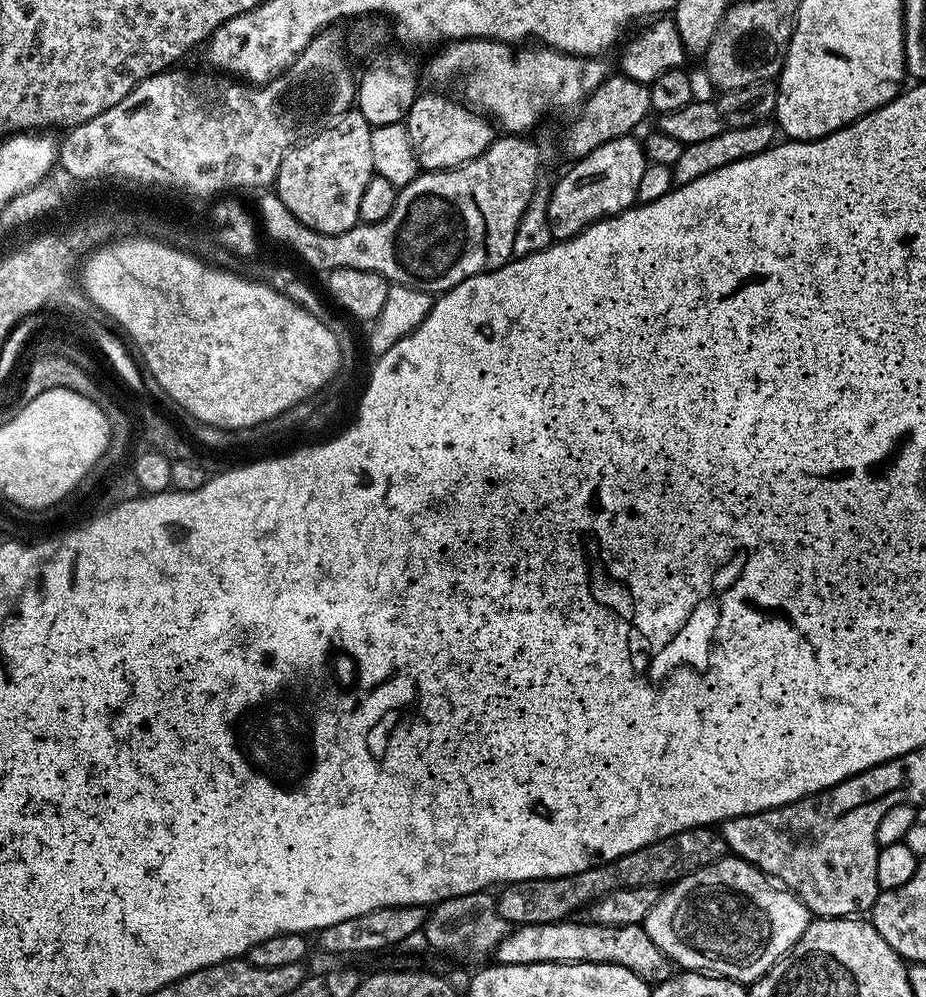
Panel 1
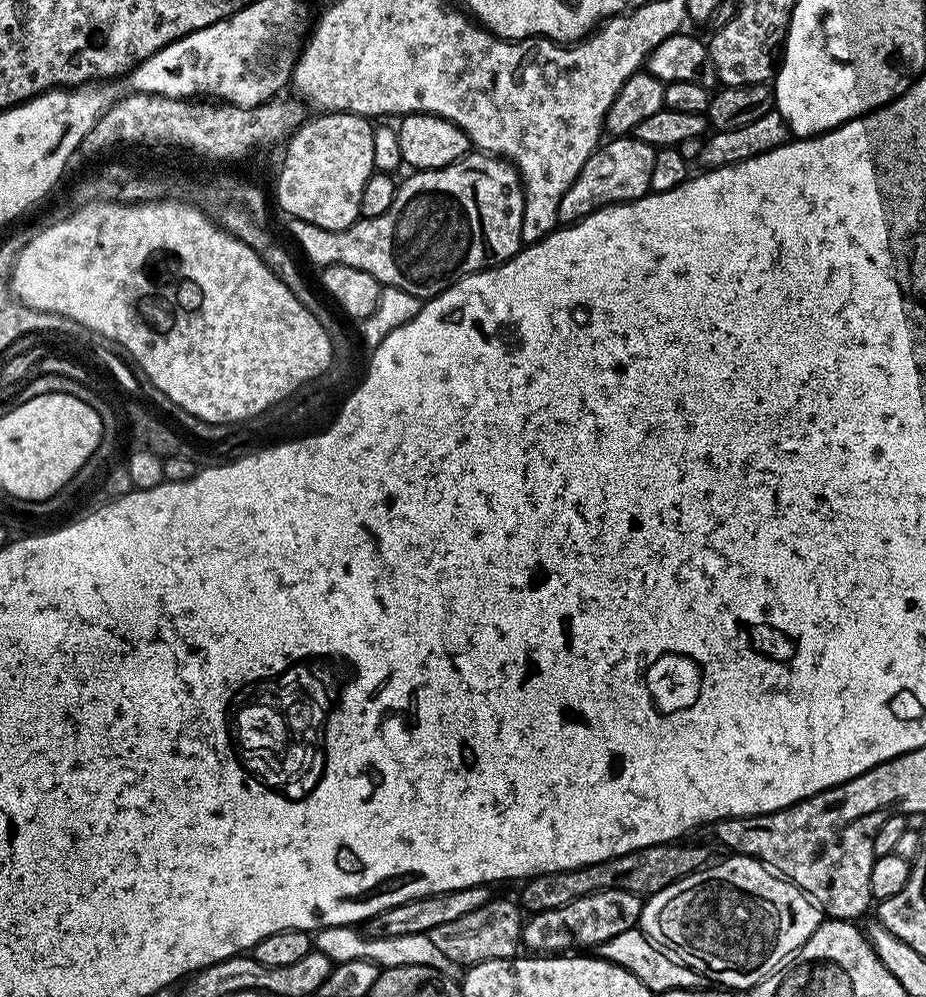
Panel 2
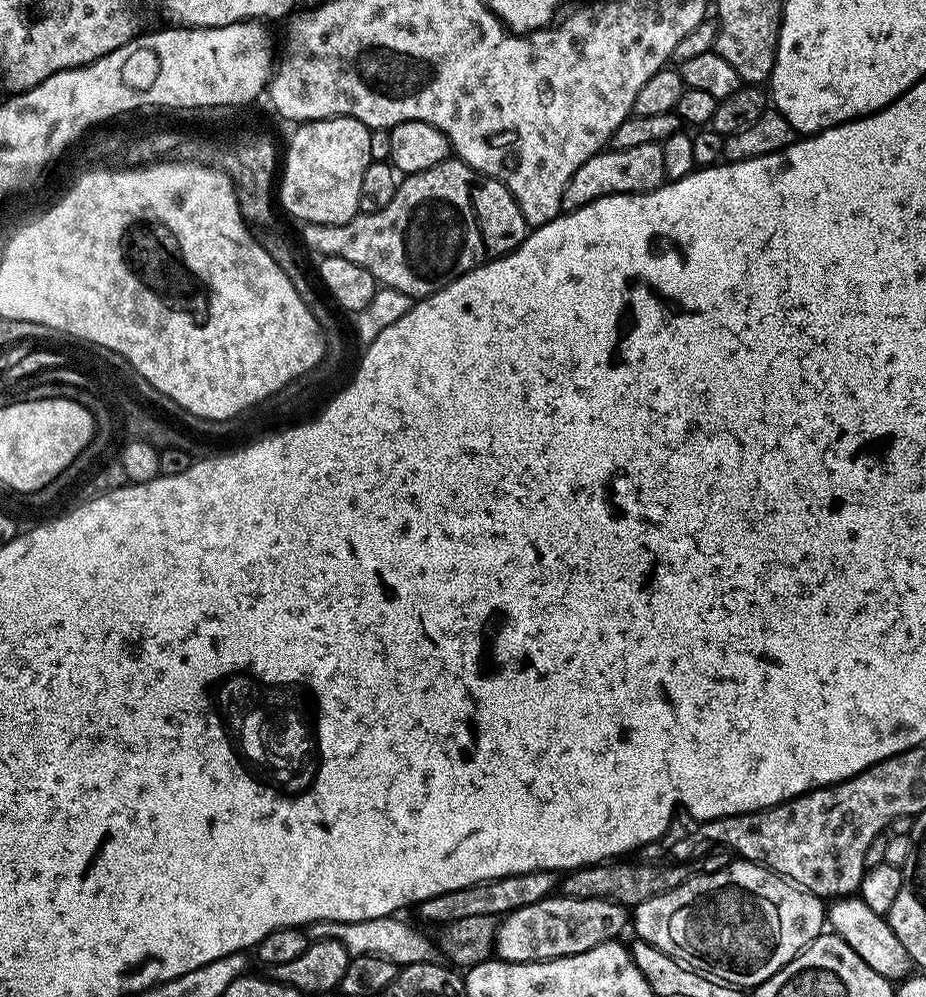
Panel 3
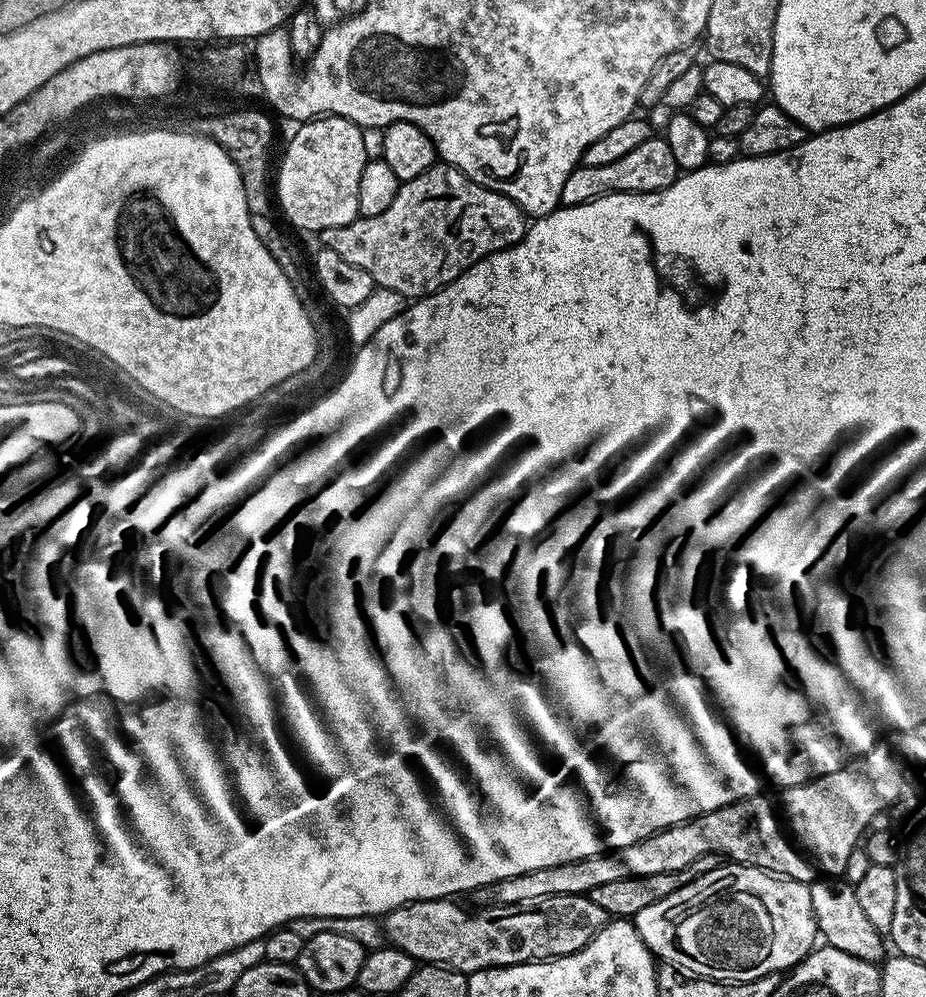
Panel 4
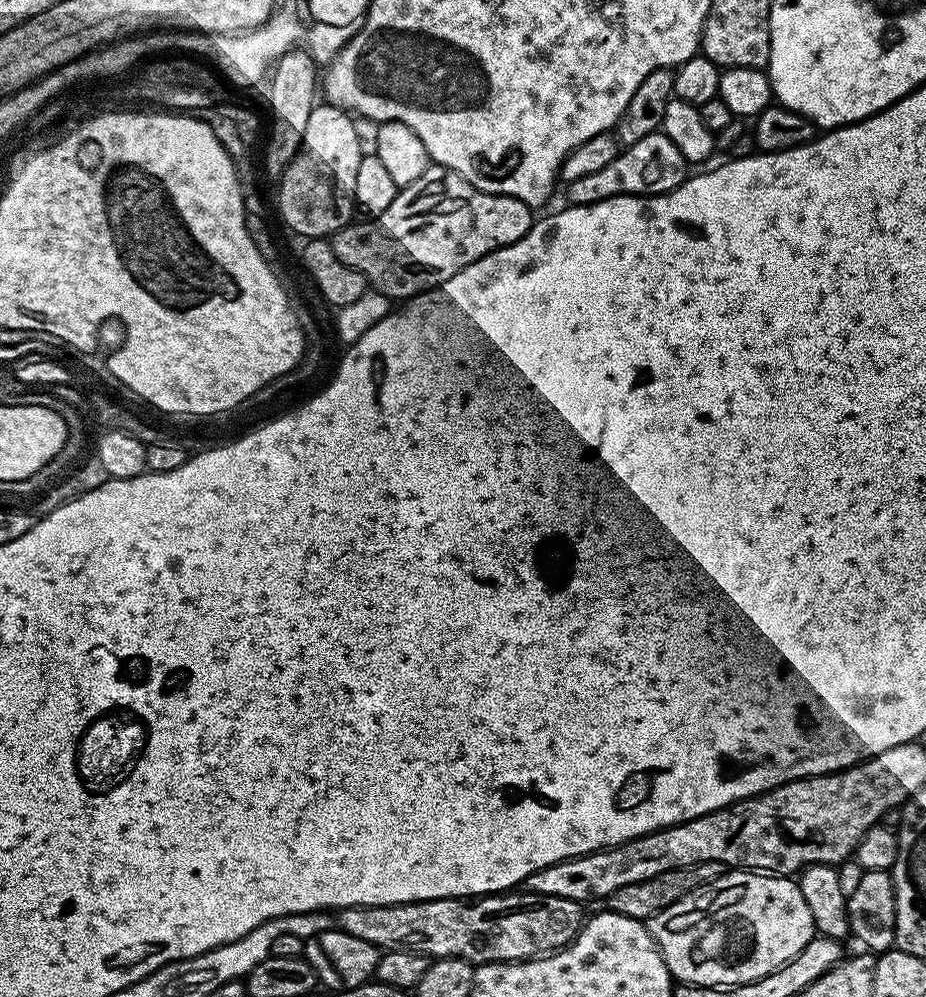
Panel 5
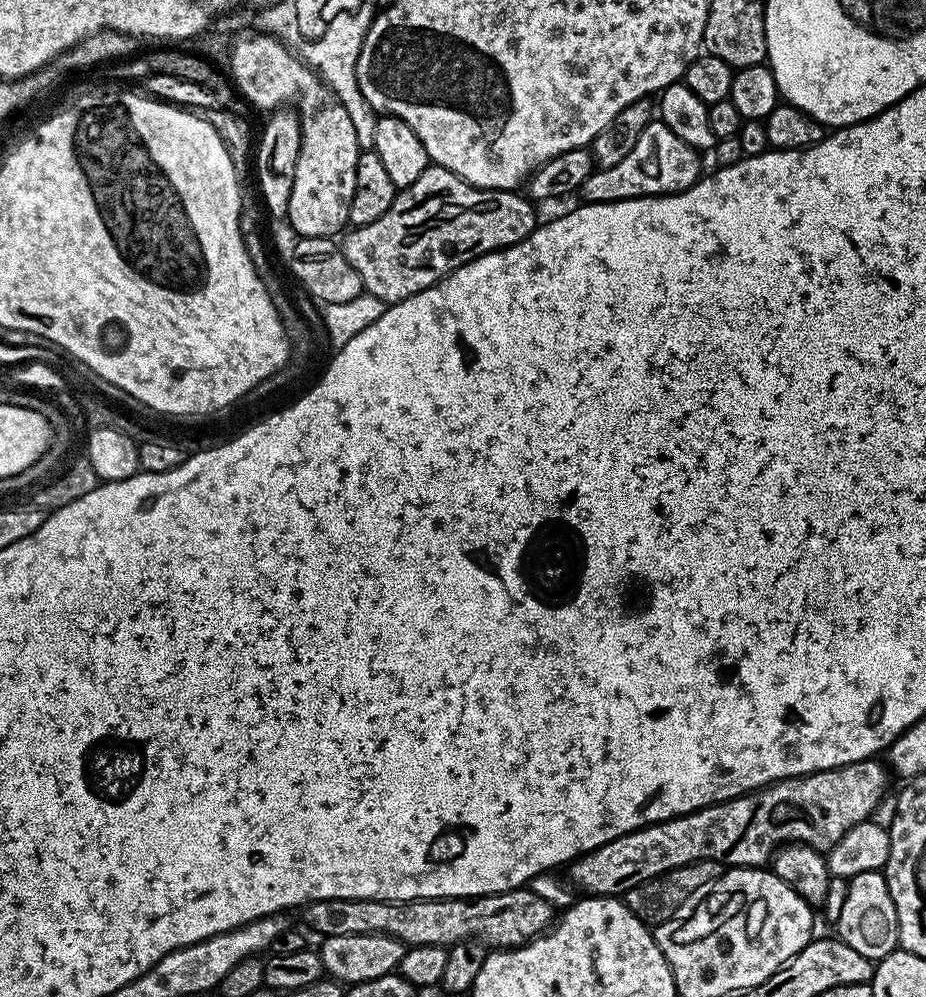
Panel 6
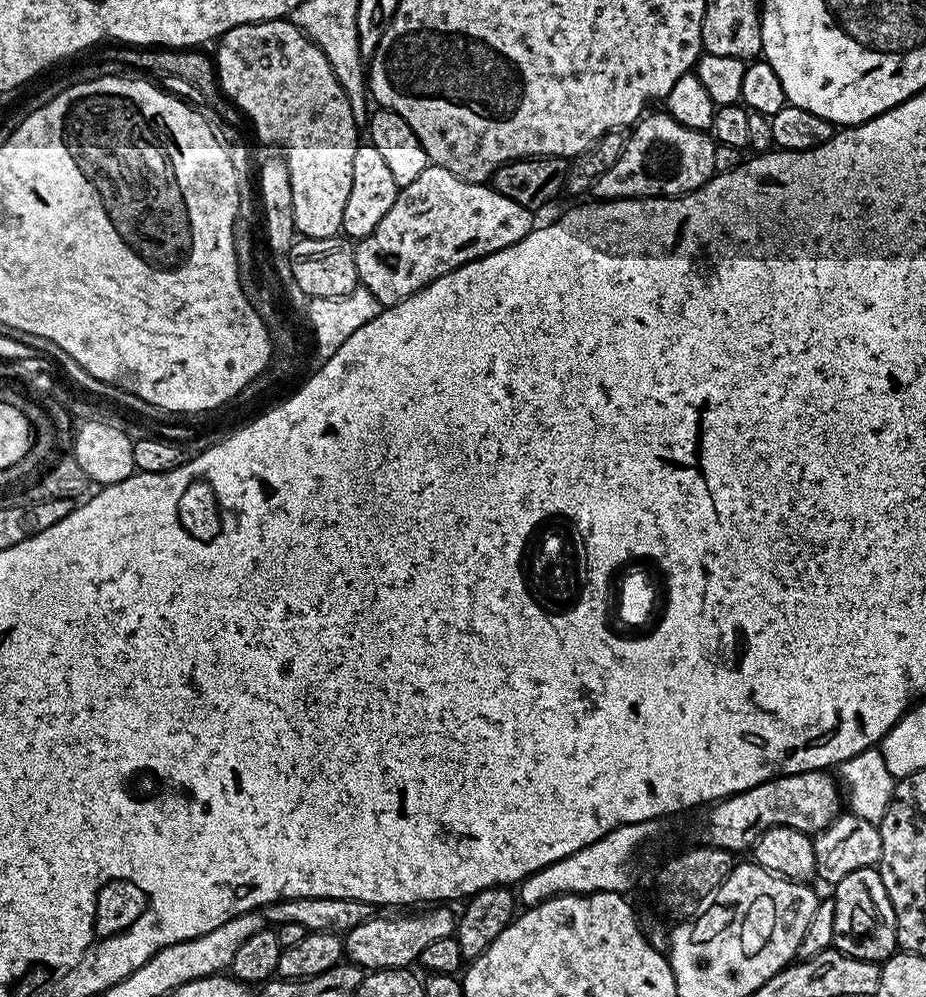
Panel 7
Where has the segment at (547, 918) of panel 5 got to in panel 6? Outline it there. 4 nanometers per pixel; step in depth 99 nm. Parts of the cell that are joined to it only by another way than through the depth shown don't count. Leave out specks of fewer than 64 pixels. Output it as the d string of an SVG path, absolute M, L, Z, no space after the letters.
M531 887L511 888L509 892L495 892L493 896L475 898L449 898L447 900L313 900L303 905L304 920L317 932L317 937L337 936L338 934L374 934L381 932L398 938L405 946L425 944L426 946L451 946L460 940L473 938L483 942L489 949L520 948L529 944L537 936L544 935L554 924L554 909L546 898L538 898Z

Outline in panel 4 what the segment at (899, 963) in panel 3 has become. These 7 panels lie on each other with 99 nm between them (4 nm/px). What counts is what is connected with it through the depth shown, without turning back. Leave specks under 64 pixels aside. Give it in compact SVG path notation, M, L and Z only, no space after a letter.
M817 878L810 884L810 902L814 910L816 927L823 943L830 948L846 950L846 954L854 954L854 958L862 958L873 962L885 959L885 937L874 926L870 926L866 913L858 902L853 885L844 878Z

